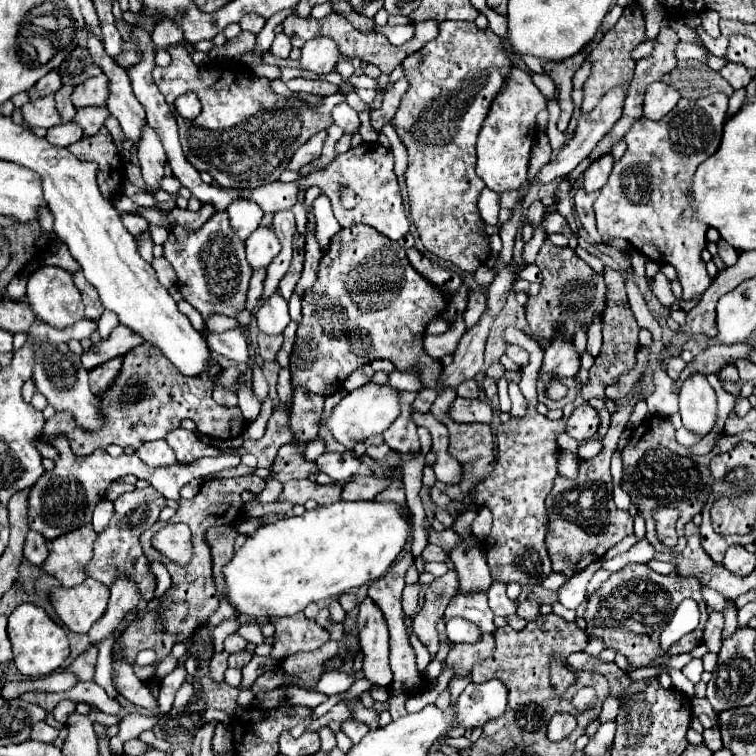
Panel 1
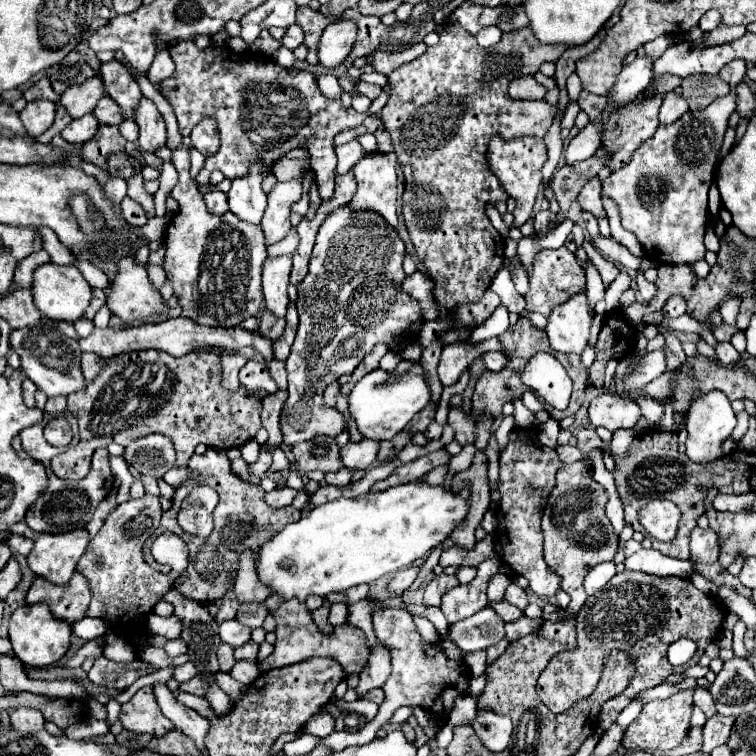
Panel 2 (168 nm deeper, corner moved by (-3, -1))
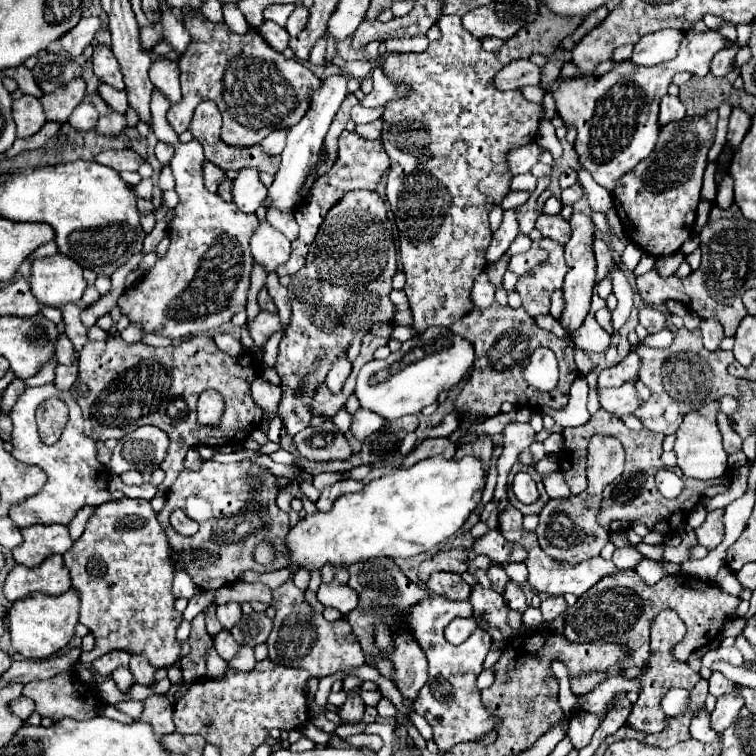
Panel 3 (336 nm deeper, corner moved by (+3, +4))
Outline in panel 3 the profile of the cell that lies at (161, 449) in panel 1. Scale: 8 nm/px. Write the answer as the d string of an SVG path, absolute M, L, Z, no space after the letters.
M138 427L118 441L112 451L108 469L116 475L126 471L140 471L150 475L164 461L168 451L168 435L158 427Z

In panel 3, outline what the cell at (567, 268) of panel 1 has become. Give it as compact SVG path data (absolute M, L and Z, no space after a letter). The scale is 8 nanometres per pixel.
M540 239L540 247L546 249L548 261L536 265L526 275L522 275L516 283L516 289L522 297L522 307L528 315L548 315L550 311L550 295L556 289L562 289L566 275L564 247L552 239Z

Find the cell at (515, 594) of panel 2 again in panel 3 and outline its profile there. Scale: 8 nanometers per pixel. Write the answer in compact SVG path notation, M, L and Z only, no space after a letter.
M492 563L490 565L490 569L488 569L488 579L492 581L492 585L498 585L498 587L504 587L510 579L508 579L508 575L504 573L504 569L502 569L502 565L496 565L496 563Z

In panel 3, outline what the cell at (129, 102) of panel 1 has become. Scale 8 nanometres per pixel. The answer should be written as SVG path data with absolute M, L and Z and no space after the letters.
M96 45L94 47L94 73L102 83L112 85L114 89L124 89L124 81L122 81L122 73L118 67L118 61L114 59L114 53L110 47L106 45Z

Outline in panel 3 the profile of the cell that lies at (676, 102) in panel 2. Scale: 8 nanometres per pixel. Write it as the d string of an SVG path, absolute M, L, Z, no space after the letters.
M662 97L660 103L660 125L668 125L672 121L680 121L686 117L686 107L682 105L682 101L678 97Z

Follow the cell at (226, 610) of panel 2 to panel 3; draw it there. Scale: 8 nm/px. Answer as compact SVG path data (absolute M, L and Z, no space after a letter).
M212 605L212 607L208 609L208 613L206 613L206 631L208 631L208 635L212 635L212 637L222 631L222 625L220 625L218 619L216 619L216 605Z

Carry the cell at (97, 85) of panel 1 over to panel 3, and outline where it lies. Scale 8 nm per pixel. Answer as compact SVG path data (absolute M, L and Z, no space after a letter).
M74 79L62 87L58 87L54 93L42 95L42 107L46 113L48 121L54 123L66 123L68 117L72 115L74 107L84 99L86 95L86 85L82 79Z

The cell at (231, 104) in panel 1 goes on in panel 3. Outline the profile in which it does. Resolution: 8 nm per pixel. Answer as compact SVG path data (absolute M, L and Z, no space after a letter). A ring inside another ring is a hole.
M196 13L192 19L186 19L186 29L192 37L186 53L180 59L180 83L182 83L182 101L178 105L172 105L168 109L168 123L176 133L182 133L188 129L192 111L196 109L198 103L210 99L218 105L224 123L222 123L222 141L228 145L256 145L260 143L266 135L276 131L276 127L288 127L294 125L302 119L302 115L308 111L310 105L310 95L314 89L320 87L320 79L314 77L314 73L304 67L296 59L286 59L282 53L274 51L264 37L258 33L256 27L248 27L244 35L238 35L230 31L226 23L212 23L208 21L202 13ZM228 69L228 107L224 103L224 73Z

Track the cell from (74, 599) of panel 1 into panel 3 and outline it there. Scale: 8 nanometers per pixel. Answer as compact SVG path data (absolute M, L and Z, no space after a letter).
M50 555L34 569L16 565L4 583L4 595L12 603L28 597L30 593L62 595L66 589L70 589L70 575L66 571L62 555Z

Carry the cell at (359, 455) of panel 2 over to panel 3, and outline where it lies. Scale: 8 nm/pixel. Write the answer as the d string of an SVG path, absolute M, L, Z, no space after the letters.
M358 409L354 413L354 419L352 419L352 433L356 439L364 441L368 439L374 431L378 431L382 425L384 425L384 417L370 411L370 409Z

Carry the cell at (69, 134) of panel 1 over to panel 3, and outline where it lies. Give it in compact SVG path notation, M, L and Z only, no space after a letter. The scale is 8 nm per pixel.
M82 101L76 109L74 109L74 113L70 115L70 125L74 127L74 129L80 129L80 131L88 131L88 129L94 129L96 127L96 121L98 121L98 111L96 111L96 107L92 105L92 103L88 103L88 101Z

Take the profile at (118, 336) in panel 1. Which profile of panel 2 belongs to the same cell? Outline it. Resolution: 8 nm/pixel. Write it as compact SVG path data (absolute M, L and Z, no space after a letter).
M172 318L166 320L162 324L142 324L142 326L134 326L134 328L94 328L92 334L84 340L78 342L82 352L94 352L102 358L114 358L118 354L126 354L126 352L134 352L134 350L148 350L148 348L156 348L156 350L164 350L170 352L172 356L184 356L192 350L198 348L218 348L218 350L226 350L226 352L236 352L244 346L254 346L268 362L274 360L274 352L272 352L272 342L268 338L262 338L258 334L246 332L240 326L234 328L210 328L210 326L200 326L190 318Z

